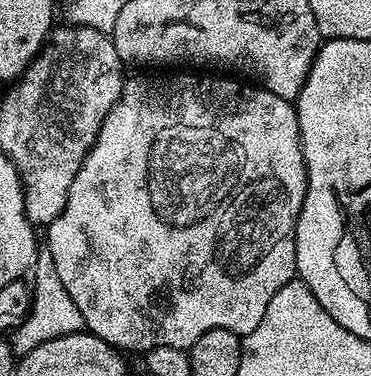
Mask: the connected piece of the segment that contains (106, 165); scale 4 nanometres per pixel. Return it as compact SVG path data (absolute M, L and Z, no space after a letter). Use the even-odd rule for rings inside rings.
M145 72L138 74L141 74L138 78L124 79L121 99L111 108L107 120L103 120L103 128L99 128L99 136L83 160L75 184L71 184L63 212L47 228L47 248L59 279L82 313L84 329L122 352L148 352L156 346L188 350L203 332L215 328L230 330L238 336L250 334L259 320L263 320L271 296L275 296L283 284L294 281L297 272L295 228L309 181L296 105L256 84L246 84L236 77L218 76L213 72L161 72L158 78L148 78Z

